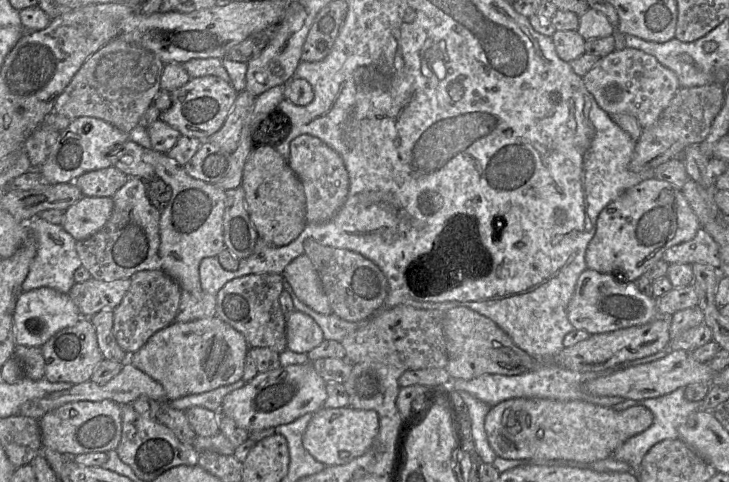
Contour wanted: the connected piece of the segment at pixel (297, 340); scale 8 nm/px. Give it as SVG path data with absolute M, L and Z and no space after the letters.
M294 310L286 321L286 339L289 350L307 354L324 341L324 335L312 317Z

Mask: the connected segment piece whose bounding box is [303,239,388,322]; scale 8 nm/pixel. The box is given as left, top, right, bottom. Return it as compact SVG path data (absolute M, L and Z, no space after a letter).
M307 239L303 246L319 274L332 313L346 321L357 322L370 318L381 309L388 295L388 281L374 262L359 253L324 246L313 239Z

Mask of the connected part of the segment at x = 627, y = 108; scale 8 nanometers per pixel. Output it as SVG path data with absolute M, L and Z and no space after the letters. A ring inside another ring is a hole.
M626 47L602 57L582 80L599 107L609 115L633 115L642 129L655 123L673 96L681 88L676 74L652 55Z

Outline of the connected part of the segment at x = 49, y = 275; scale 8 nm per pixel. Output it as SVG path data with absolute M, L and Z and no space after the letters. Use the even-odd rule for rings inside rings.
M39 217L29 220L27 227L37 240L37 253L22 283L22 291L48 287L60 293L69 294L76 283L74 273L82 266L76 251L77 241L61 225L49 223Z

